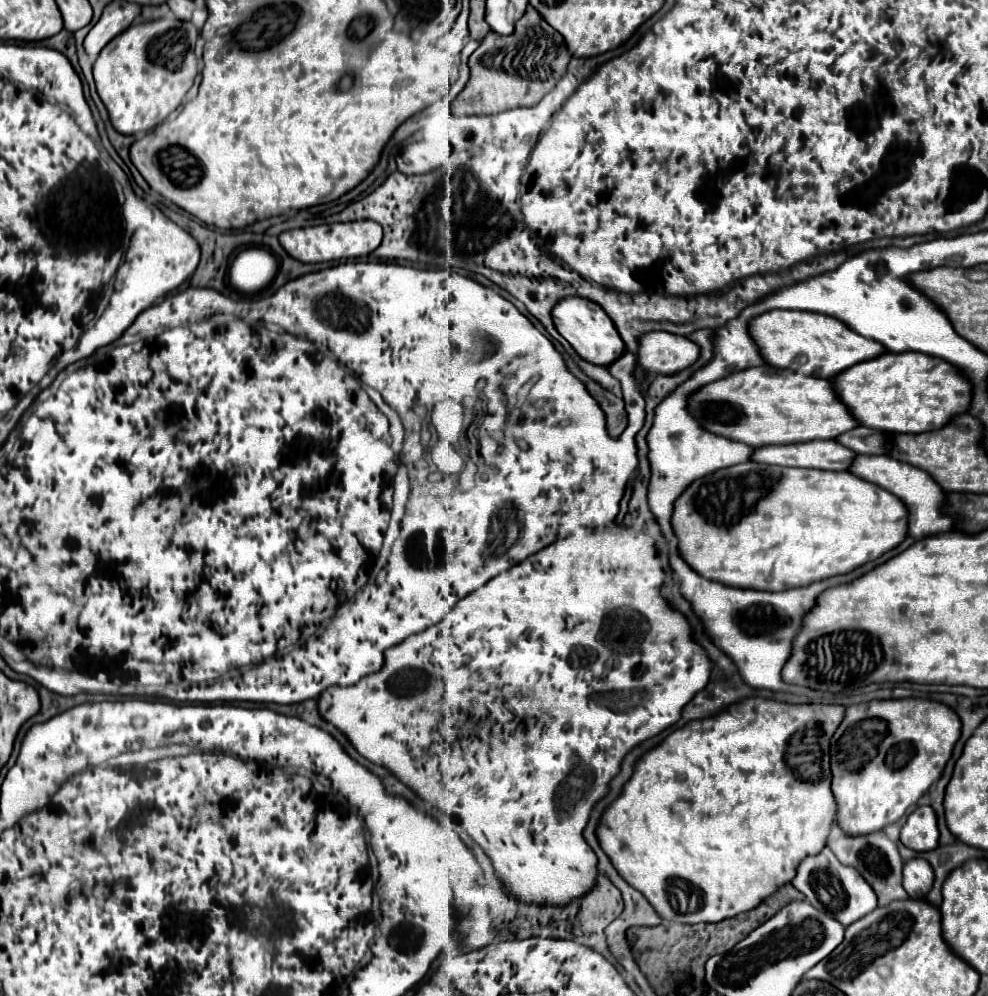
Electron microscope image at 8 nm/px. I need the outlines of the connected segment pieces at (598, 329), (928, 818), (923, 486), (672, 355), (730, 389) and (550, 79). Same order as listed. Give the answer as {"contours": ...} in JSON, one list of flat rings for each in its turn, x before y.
{"contours":[[[564,297,564,301,558,301,552,309,552,321,556,331,574,347,574,351,594,365,610,365,616,357,620,357,624,349,624,343,612,327,612,321,604,313,604,309,600,309,600,305,584,297]],[[930,805,916,807,904,827,900,829,900,841,914,851,930,851,938,845,938,825,936,825,936,813]],[[856,455,848,471,858,475,864,481,870,481,882,489,888,489,892,495,896,495,906,505,906,509,908,509,908,535,910,537,922,539,922,537,928,537,934,533,954,529,954,519,940,513,940,503,944,501,942,489,922,469,916,469,908,463,894,461,888,455]],[[666,331,638,337,638,365,650,375,674,375,698,359,698,345]],[[768,365,750,367,744,371,730,373,718,381,712,381,688,397,688,411,700,423,702,429,708,429,716,435,740,441,752,447,778,445,778,443,802,443,812,439,834,439,836,435,858,427,844,403,840,403,832,391,830,381,818,377,806,377,790,369,772,369]],[[528,5,516,31,508,37,490,31,470,55,470,81,452,105,454,115,490,115,518,107,536,105,564,77,570,53,562,35,550,27,540,13]]]}

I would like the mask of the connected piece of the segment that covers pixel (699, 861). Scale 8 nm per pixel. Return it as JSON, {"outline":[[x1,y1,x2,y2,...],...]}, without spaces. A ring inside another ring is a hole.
{"outline":[[750,697,750,699,744,699,740,703,726,707,718,715,686,723,682,729,672,731,662,743,652,747,648,753,644,753,634,763,632,777,624,783,622,793,606,807,602,821,596,829,600,847,610,857,612,865,624,877,624,881,628,885,632,885,634,889,638,889,648,899,648,903,654,907,654,911,666,921,718,923,722,919,728,919,738,913,754,909,756,905,760,905,760,901,764,901,766,897,776,893,776,889,780,889,780,885,786,885,794,879,796,867,804,857,818,855,826,845,826,837,830,833,830,825,832,825,837,812,836,802,831,791,832,773,828,751,830,751,832,733,840,725,842,717,844,717,844,707,838,707,838,705,788,705,788,703,768,701,768,699,760,699,760,697]]}

